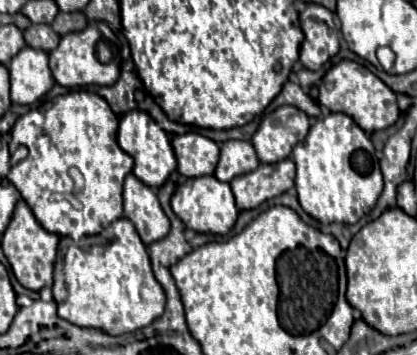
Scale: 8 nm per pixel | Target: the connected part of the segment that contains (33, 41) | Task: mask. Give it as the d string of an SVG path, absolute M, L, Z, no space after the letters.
M31 25L27 27L25 31L25 41L29 47L35 47L35 49L43 49L43 51L51 51L55 49L55 45L59 43L59 35L51 29L51 25Z

